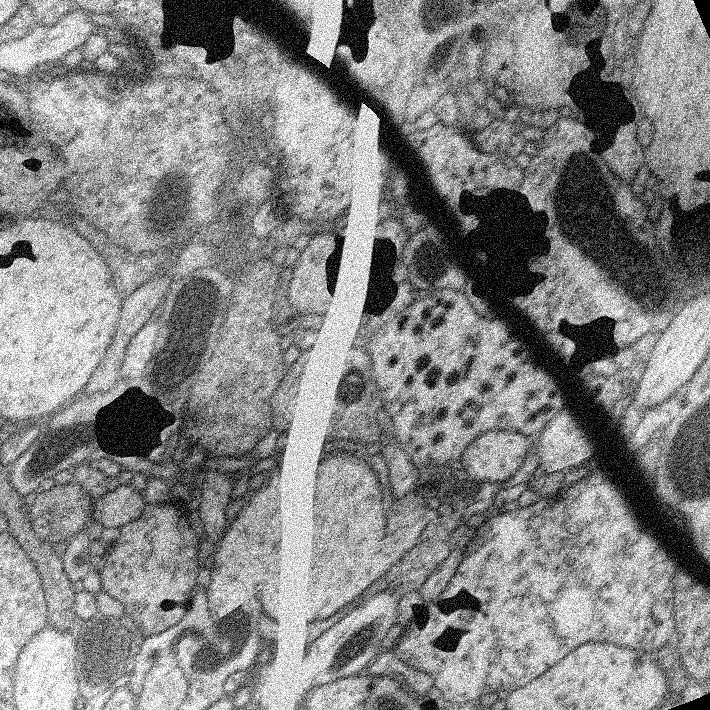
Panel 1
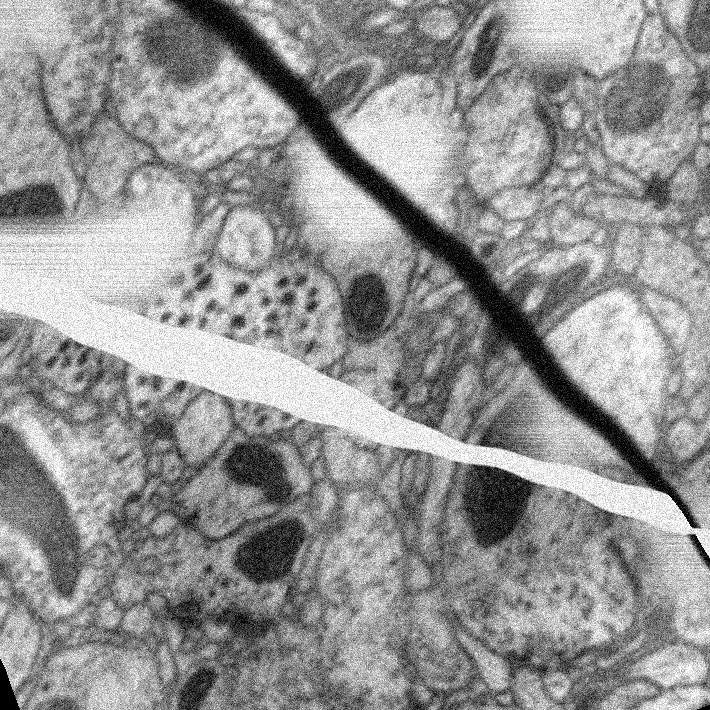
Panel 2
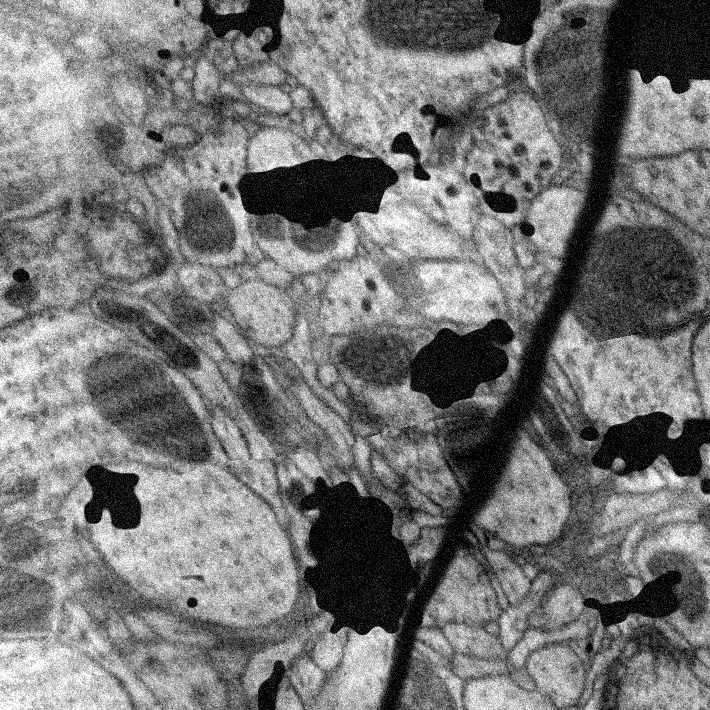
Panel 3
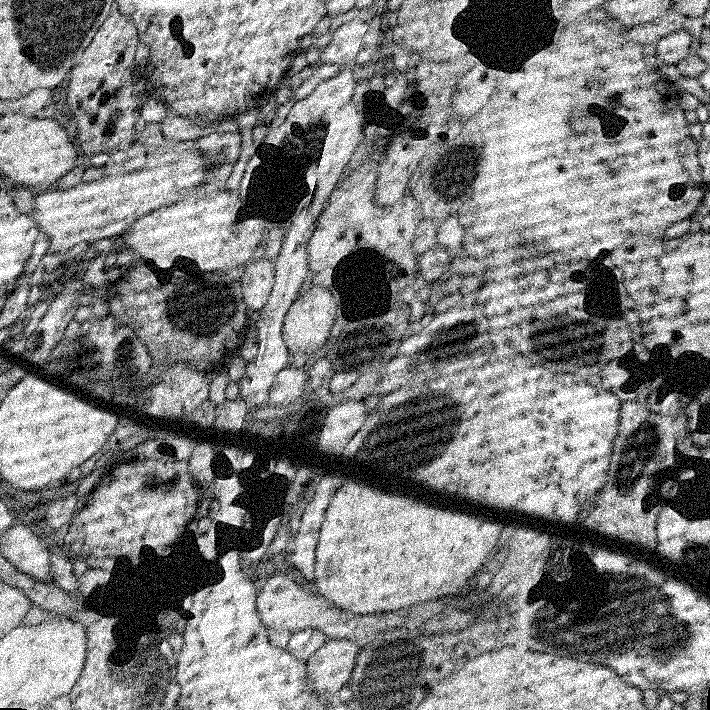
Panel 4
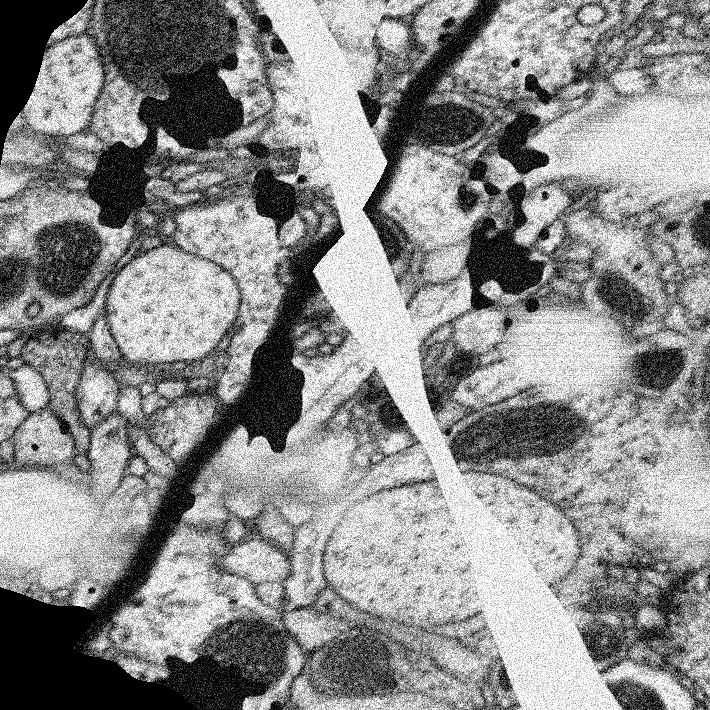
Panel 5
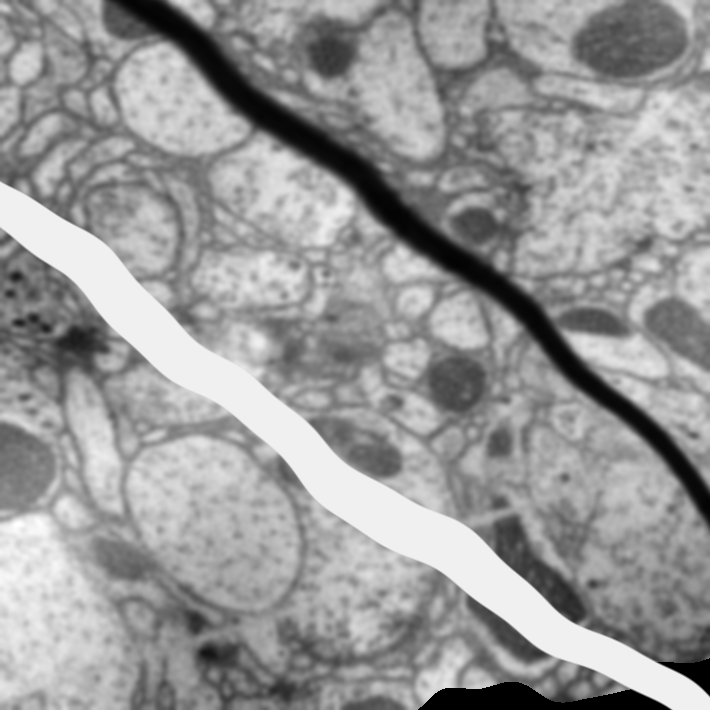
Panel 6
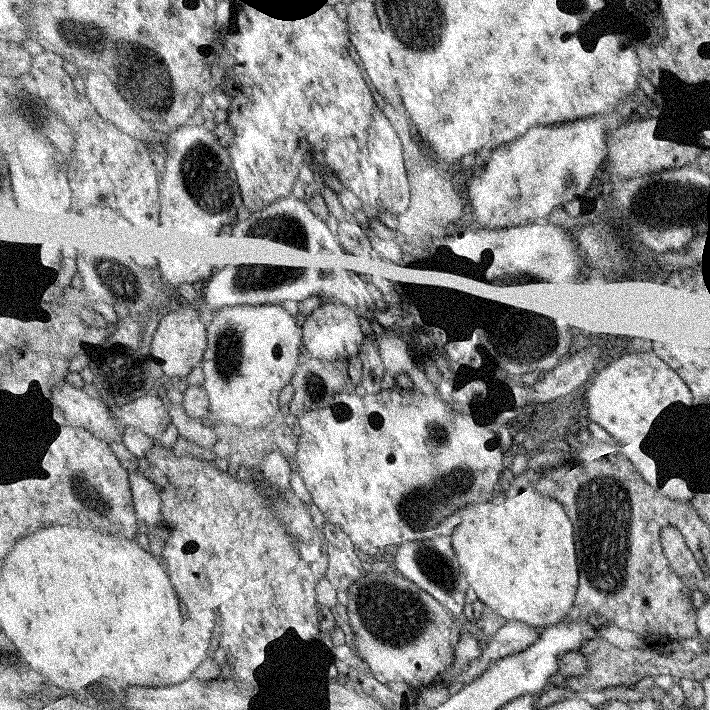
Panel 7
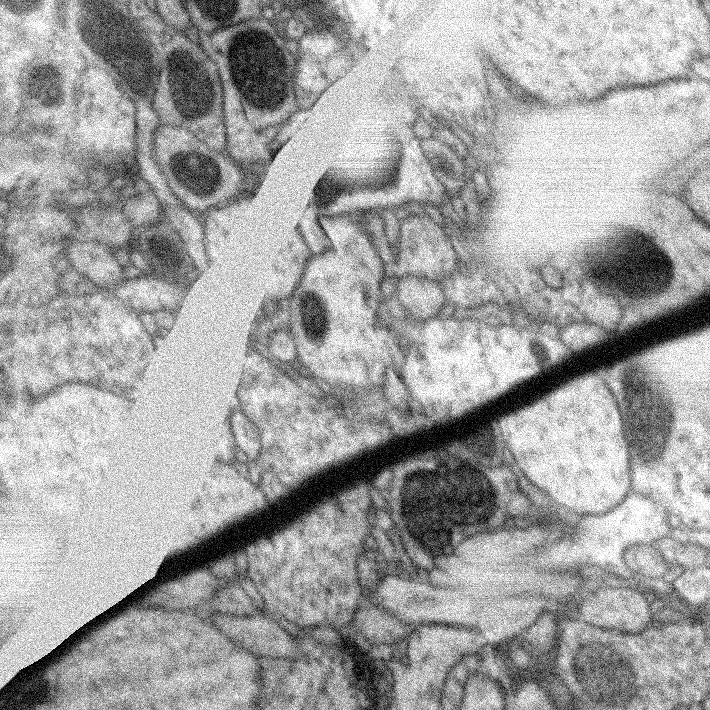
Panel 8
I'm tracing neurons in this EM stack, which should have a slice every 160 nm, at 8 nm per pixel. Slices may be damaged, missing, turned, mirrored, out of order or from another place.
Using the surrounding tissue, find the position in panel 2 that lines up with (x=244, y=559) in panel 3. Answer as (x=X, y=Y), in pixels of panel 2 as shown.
(x=587, y=360)

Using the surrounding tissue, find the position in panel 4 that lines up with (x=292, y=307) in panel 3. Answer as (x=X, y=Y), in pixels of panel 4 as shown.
(x=280, y=314)

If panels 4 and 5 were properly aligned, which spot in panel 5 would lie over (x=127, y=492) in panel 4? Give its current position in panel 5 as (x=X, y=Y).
(x=205, y=413)

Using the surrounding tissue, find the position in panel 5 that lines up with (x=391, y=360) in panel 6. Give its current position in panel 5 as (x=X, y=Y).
(x=483, y=348)

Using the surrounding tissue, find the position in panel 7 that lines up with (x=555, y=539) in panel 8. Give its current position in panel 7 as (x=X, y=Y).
(x=515, y=660)

